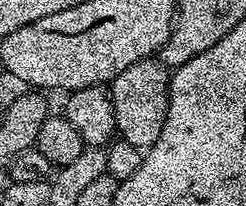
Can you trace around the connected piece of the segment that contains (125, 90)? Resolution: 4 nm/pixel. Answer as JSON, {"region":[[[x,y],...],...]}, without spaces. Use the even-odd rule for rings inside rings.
{"region":[[[150,58],[127,66],[123,74],[111,81],[107,91],[115,106],[115,126],[120,139],[142,150],[147,150],[155,142],[159,142],[159,133],[163,131],[163,122],[167,118],[170,75],[170,69],[160,59]]]}

